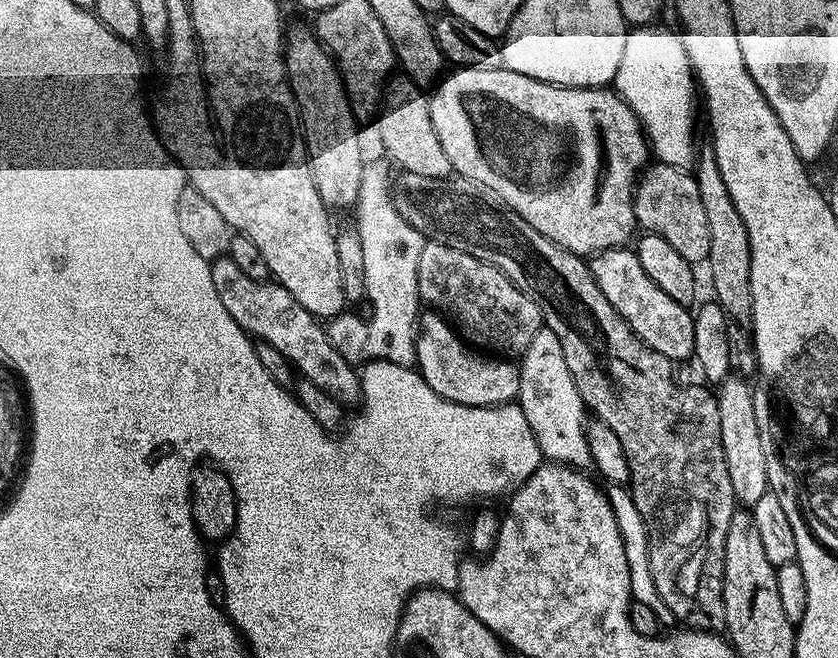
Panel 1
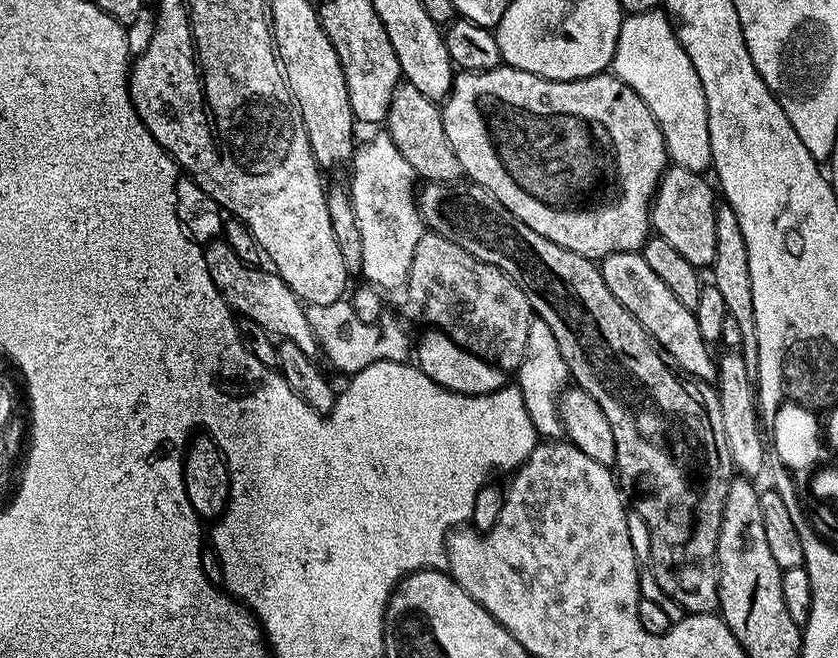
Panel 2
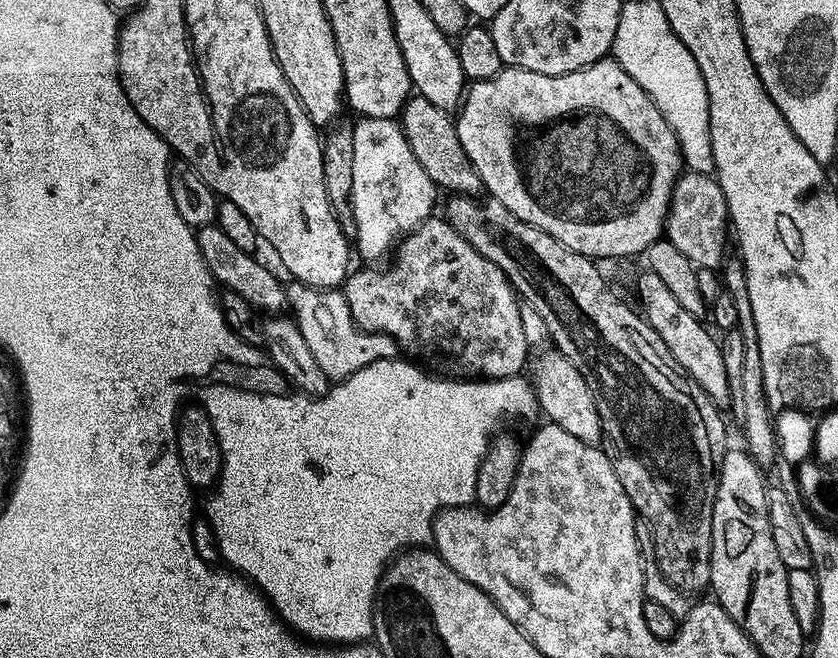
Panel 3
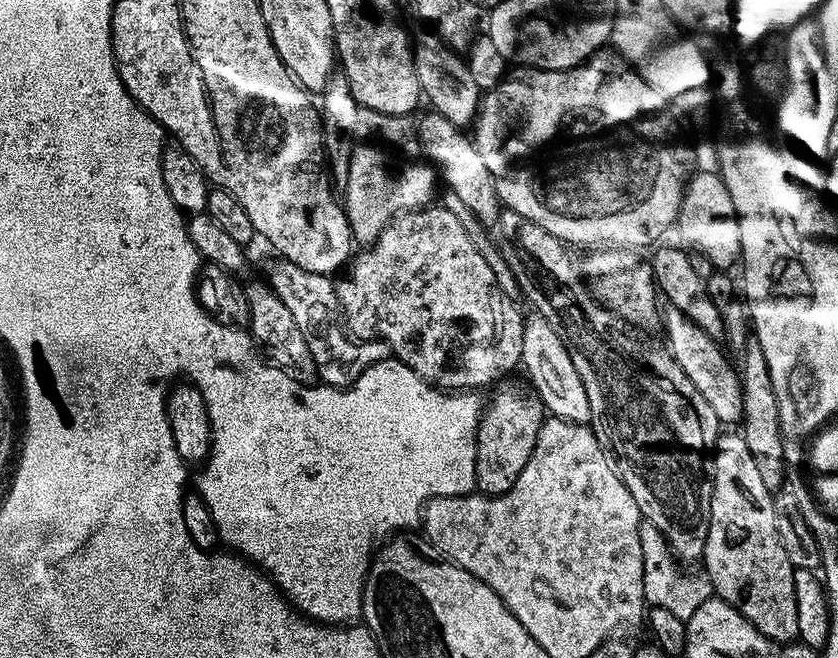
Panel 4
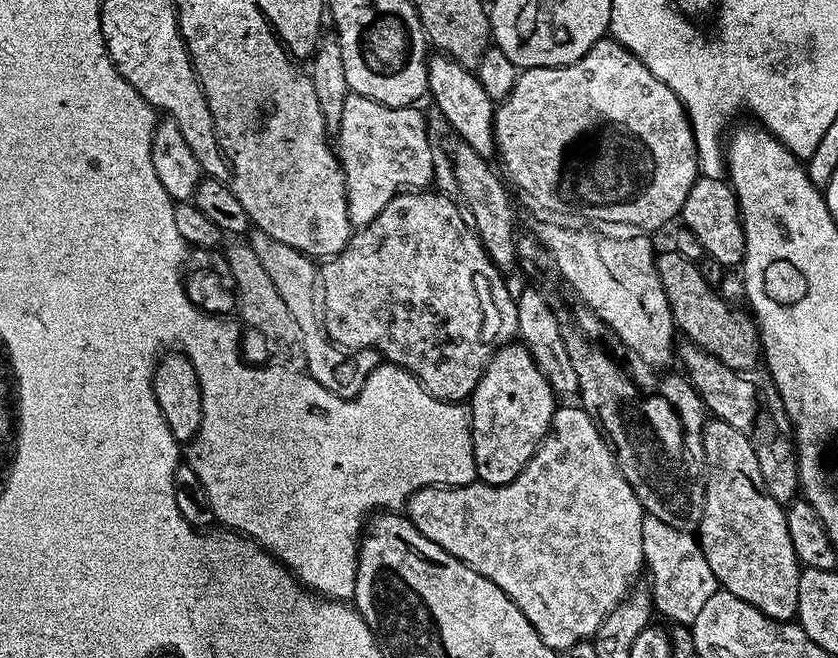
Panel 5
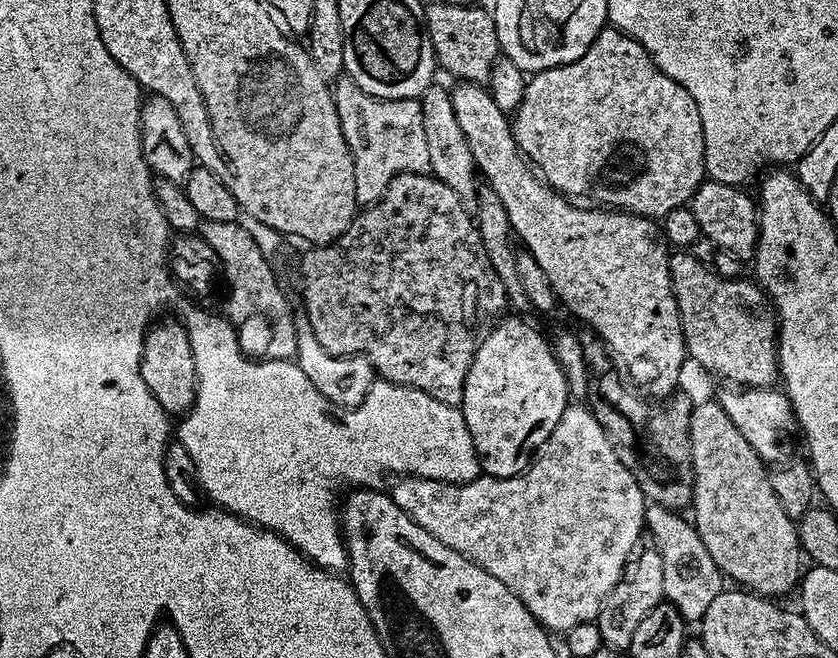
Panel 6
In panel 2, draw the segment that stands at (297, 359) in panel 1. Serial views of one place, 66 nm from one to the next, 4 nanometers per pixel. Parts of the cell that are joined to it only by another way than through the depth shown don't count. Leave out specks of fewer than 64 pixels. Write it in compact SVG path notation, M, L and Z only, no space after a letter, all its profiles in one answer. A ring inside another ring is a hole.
M241 262L240 268L212 268L210 278L214 278L214 286L218 286L222 298L237 317L253 320L264 327L273 338L292 340L294 346L302 350L302 354L310 357L317 355L318 332L316 336L307 314L304 313L305 305L296 297L294 290L286 286L286 282L277 272L264 266Z

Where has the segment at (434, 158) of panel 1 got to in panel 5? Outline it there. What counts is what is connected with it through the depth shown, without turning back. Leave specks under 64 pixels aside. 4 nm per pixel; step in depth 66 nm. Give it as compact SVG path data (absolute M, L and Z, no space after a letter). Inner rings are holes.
M456 142L456 145L450 150L450 157L460 190L459 199L462 201L463 207L470 209L475 217L474 231L480 240L480 245L486 250L492 260L492 265L502 274L508 274L508 271L511 268L515 269L518 264L516 212L512 209L511 198L508 197L509 189L506 187L501 173L495 167L492 169L488 165L489 161L485 157L479 156L468 144Z

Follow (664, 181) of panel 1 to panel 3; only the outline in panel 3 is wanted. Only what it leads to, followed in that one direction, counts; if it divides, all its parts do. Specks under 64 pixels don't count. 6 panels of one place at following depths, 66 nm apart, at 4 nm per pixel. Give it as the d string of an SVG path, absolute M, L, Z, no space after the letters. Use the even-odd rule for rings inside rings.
M685 171L676 180L672 191L672 200L668 203L668 219L666 221L666 238L690 263L700 267L719 269L725 263L724 247L730 244L730 221L726 194L722 194L722 186L715 175L707 172Z

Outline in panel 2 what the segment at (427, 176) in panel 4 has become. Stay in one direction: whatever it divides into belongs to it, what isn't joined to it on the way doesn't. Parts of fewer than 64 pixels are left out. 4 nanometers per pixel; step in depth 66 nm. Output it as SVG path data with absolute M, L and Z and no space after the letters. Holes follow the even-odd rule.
M380 134L373 140L368 140L364 145L357 147L352 153L350 169L350 191L354 202L354 214L358 214L358 227L362 233L362 276L368 280L369 285L377 289L400 288L403 289L408 282L410 266L414 262L414 246L424 236L426 225L420 219L418 207L418 177L410 162L402 158L398 146L386 134Z

